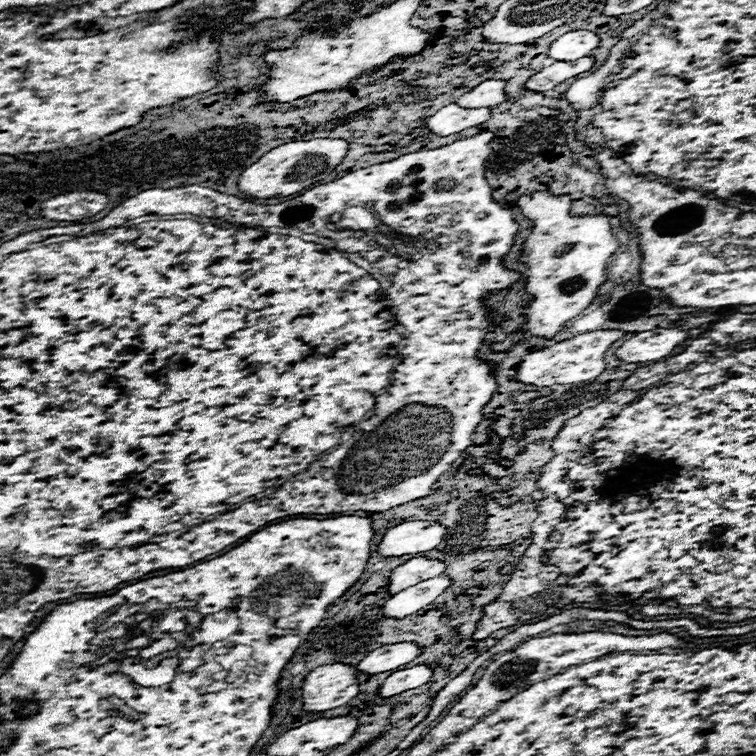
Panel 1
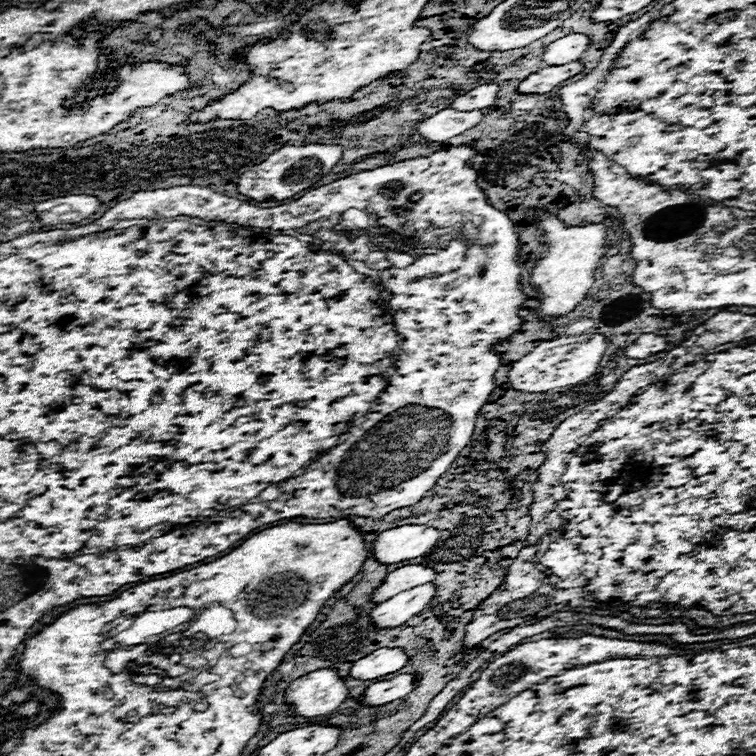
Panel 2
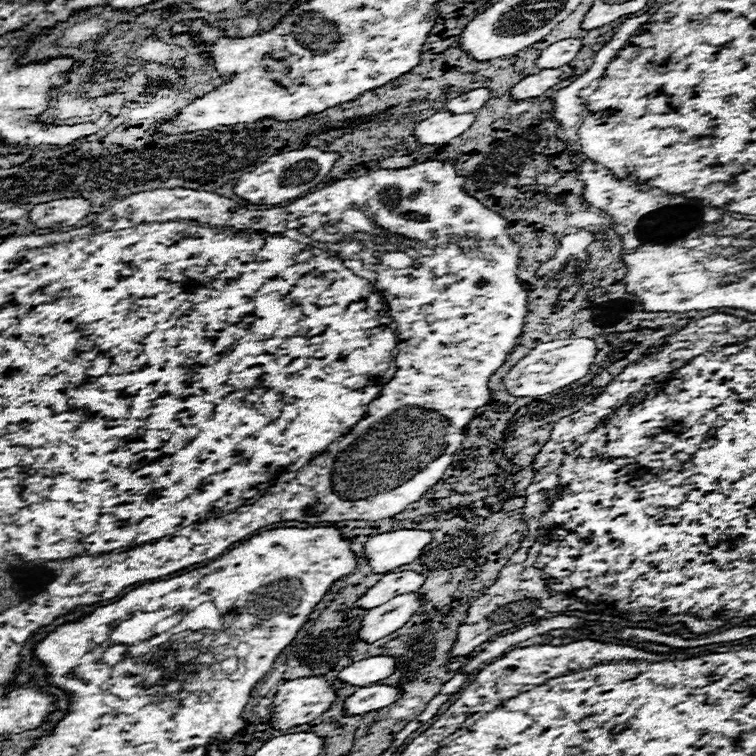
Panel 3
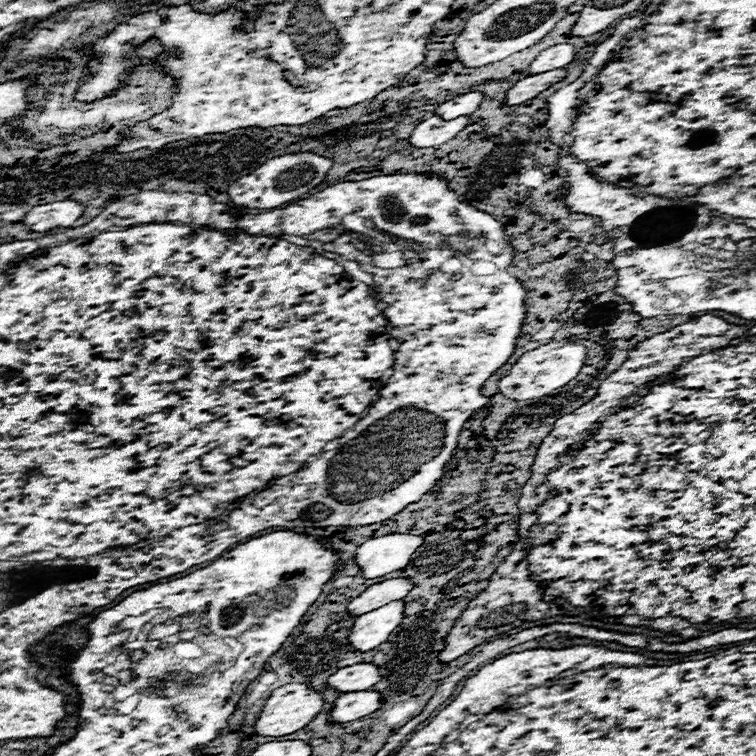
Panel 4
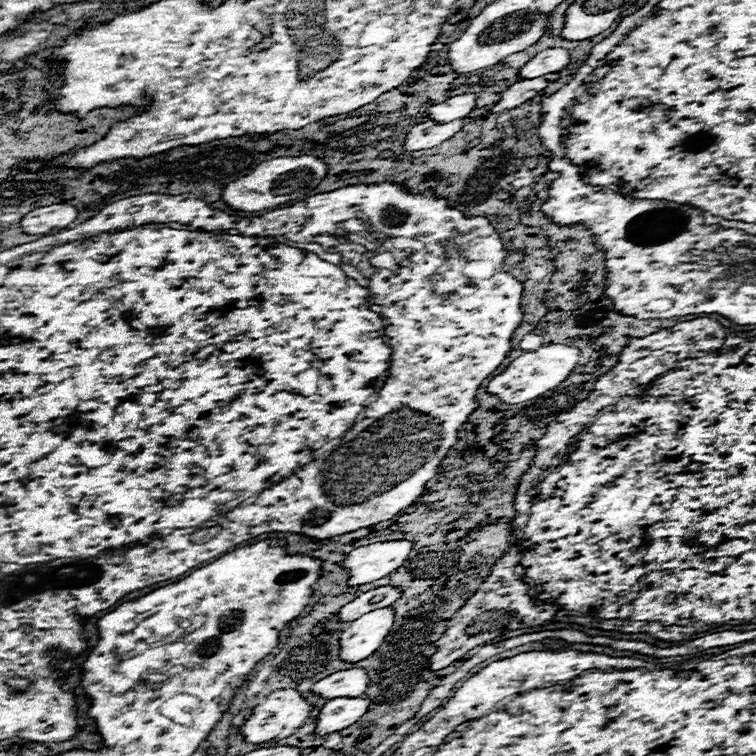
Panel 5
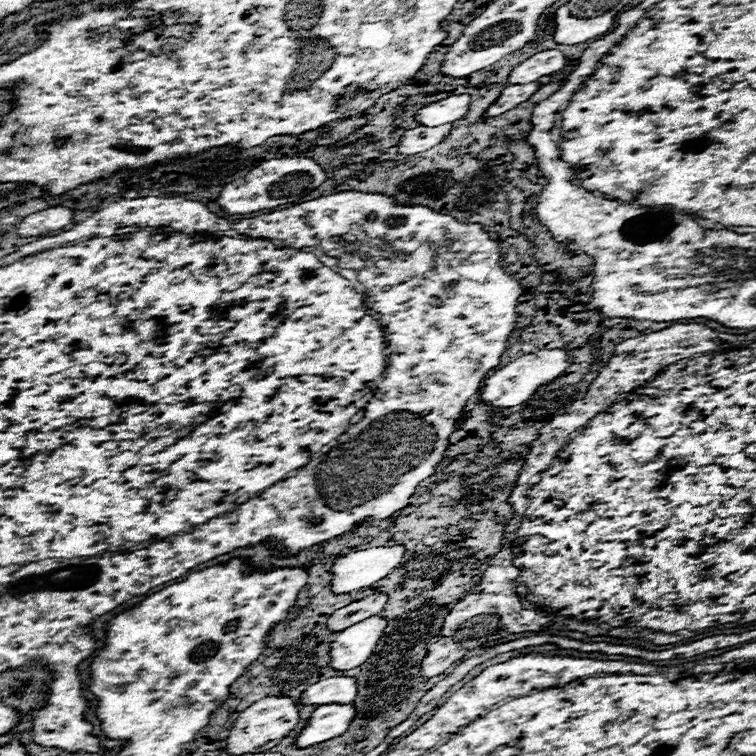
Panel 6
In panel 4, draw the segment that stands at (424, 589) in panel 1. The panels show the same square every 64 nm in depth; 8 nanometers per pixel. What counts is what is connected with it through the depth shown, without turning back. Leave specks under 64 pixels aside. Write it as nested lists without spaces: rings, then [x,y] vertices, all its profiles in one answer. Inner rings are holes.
[[[396,600],[372,612],[366,612],[354,620],[354,626],[348,632],[348,644],[358,652],[368,652],[380,646],[394,628],[402,622],[404,602]]]

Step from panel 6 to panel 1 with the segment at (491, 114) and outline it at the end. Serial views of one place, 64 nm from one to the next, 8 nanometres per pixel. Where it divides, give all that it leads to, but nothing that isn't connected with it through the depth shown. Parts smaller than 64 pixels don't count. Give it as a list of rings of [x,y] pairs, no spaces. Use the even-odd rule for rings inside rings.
[[[584,56],[584,58],[574,60],[574,62],[552,62],[544,70],[540,70],[538,74],[530,76],[526,80],[524,88],[526,90],[534,90],[534,92],[552,90],[560,82],[564,82],[564,80],[568,80],[572,76],[578,76],[578,74],[590,70],[592,64],[594,64],[594,58],[590,58],[590,56]]]

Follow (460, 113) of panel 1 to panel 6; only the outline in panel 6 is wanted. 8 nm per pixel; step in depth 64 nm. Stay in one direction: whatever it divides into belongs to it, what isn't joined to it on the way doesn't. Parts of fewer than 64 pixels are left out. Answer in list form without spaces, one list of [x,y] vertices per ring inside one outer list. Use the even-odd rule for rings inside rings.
[[[444,124],[444,126],[416,126],[412,130],[406,130],[404,136],[400,138],[398,144],[398,152],[400,154],[420,154],[432,146],[436,146],[438,142],[442,142],[452,130],[452,124]]]

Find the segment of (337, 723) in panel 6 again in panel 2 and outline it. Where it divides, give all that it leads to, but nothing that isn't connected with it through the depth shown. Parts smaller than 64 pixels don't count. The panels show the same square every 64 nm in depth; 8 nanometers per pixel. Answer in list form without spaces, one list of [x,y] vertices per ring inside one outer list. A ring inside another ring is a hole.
[[[402,674],[392,680],[382,680],[364,690],[364,694],[358,698],[362,706],[384,706],[394,700],[404,698],[408,692],[412,692],[412,674]]]

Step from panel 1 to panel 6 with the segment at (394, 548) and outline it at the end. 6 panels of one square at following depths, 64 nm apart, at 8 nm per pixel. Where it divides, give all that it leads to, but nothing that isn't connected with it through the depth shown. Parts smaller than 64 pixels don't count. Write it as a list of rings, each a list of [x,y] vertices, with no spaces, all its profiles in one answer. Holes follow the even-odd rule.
[[[378,546],[338,558],[330,570],[332,592],[350,594],[354,590],[372,586],[374,582],[386,578],[394,568],[398,568],[402,556],[404,556],[402,546],[388,546],[388,548]]]

